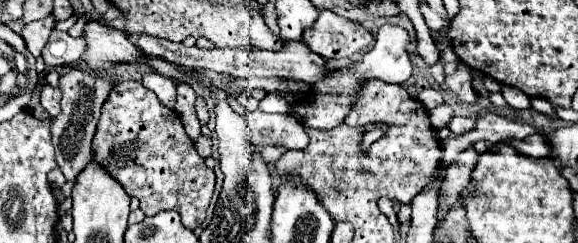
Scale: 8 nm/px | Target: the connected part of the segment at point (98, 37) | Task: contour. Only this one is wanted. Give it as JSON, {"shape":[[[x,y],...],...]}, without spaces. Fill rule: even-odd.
{"shape":[[[88,21],[84,27],[84,37],[88,39],[88,49],[84,53],[84,63],[92,71],[106,71],[114,63],[136,63],[144,53],[132,45],[124,31],[104,27],[96,21]]]}

